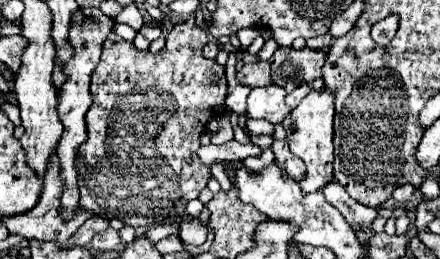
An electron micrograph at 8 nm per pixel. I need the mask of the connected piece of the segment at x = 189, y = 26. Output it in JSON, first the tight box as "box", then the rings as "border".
{"box":[77,17,229,229],"border":[[[193,17],[173,27],[173,31],[167,35],[165,49],[157,55],[137,51],[133,43],[121,39],[115,31],[109,33],[103,43],[101,61],[91,75],[93,105],[87,111],[89,139],[81,145],[77,159],[83,209],[89,209],[105,219],[119,217],[125,221],[125,225],[135,229],[185,217],[185,205],[191,199],[197,199],[211,175],[209,167],[201,165],[197,157],[199,137],[207,129],[211,117],[215,119],[225,111],[225,99],[229,93],[223,65],[205,59],[201,53],[205,43],[207,33],[195,27]]]}

